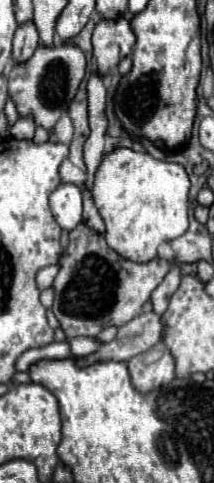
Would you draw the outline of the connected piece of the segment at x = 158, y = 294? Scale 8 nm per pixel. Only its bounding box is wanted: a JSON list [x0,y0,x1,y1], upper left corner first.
[151,266,181,314]

